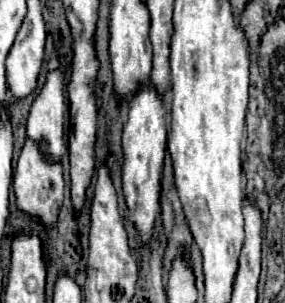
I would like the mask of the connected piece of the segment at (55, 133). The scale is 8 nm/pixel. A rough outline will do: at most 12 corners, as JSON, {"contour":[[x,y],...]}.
{"contour":[[62,69],[48,73],[28,117],[28,139],[60,163],[64,141]]}

